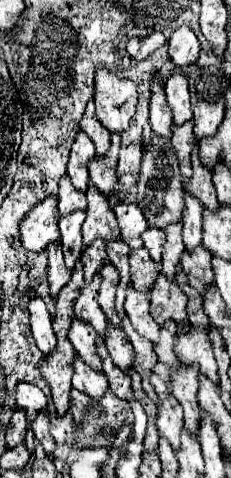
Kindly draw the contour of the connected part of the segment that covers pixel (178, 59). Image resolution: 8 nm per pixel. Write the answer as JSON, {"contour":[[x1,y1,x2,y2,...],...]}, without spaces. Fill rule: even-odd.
{"contour":[[180,26,178,30,172,32,168,40,168,54,178,68,192,64,198,58,198,52,200,52,200,42,194,36,192,28]]}

